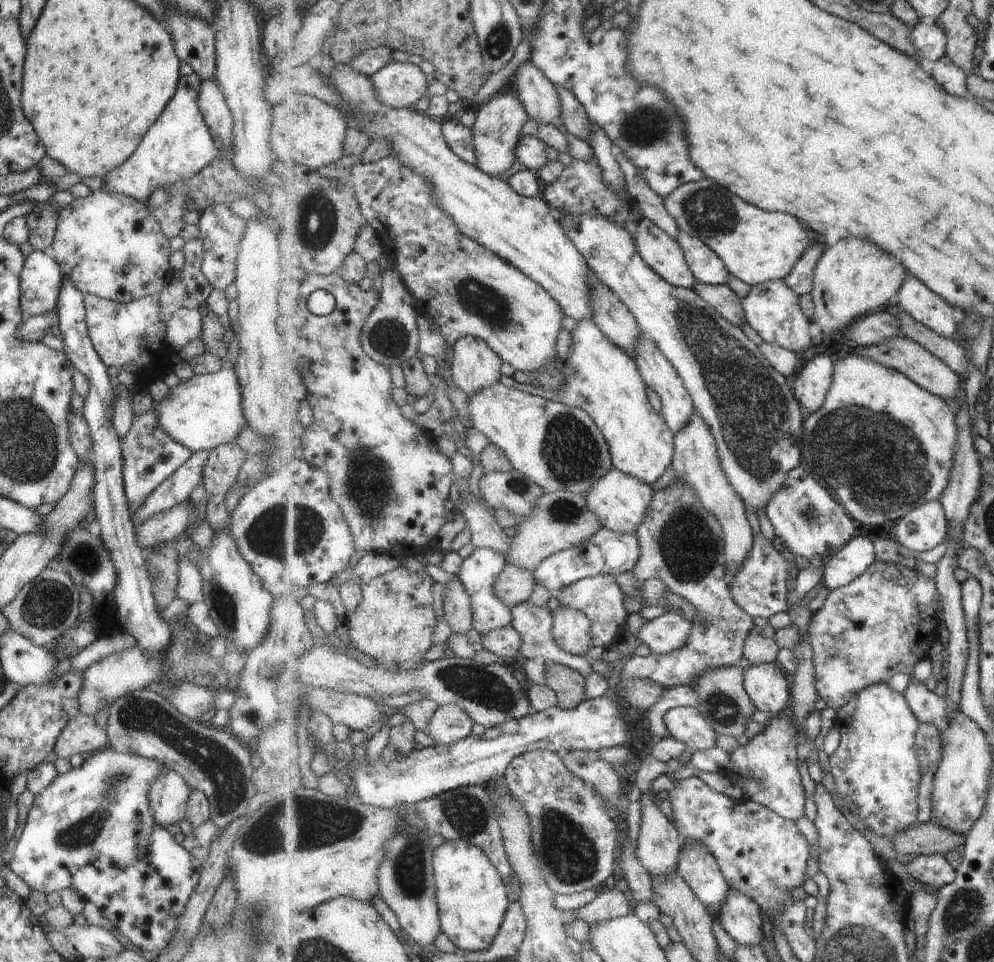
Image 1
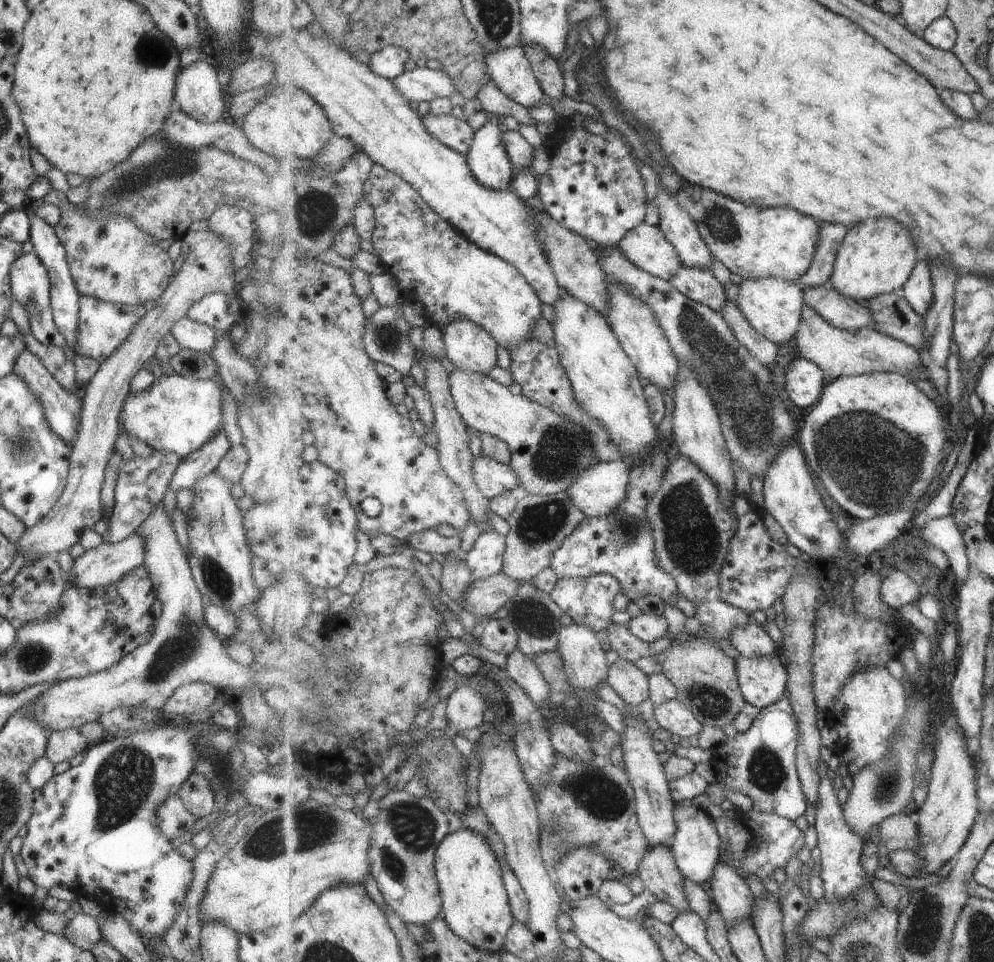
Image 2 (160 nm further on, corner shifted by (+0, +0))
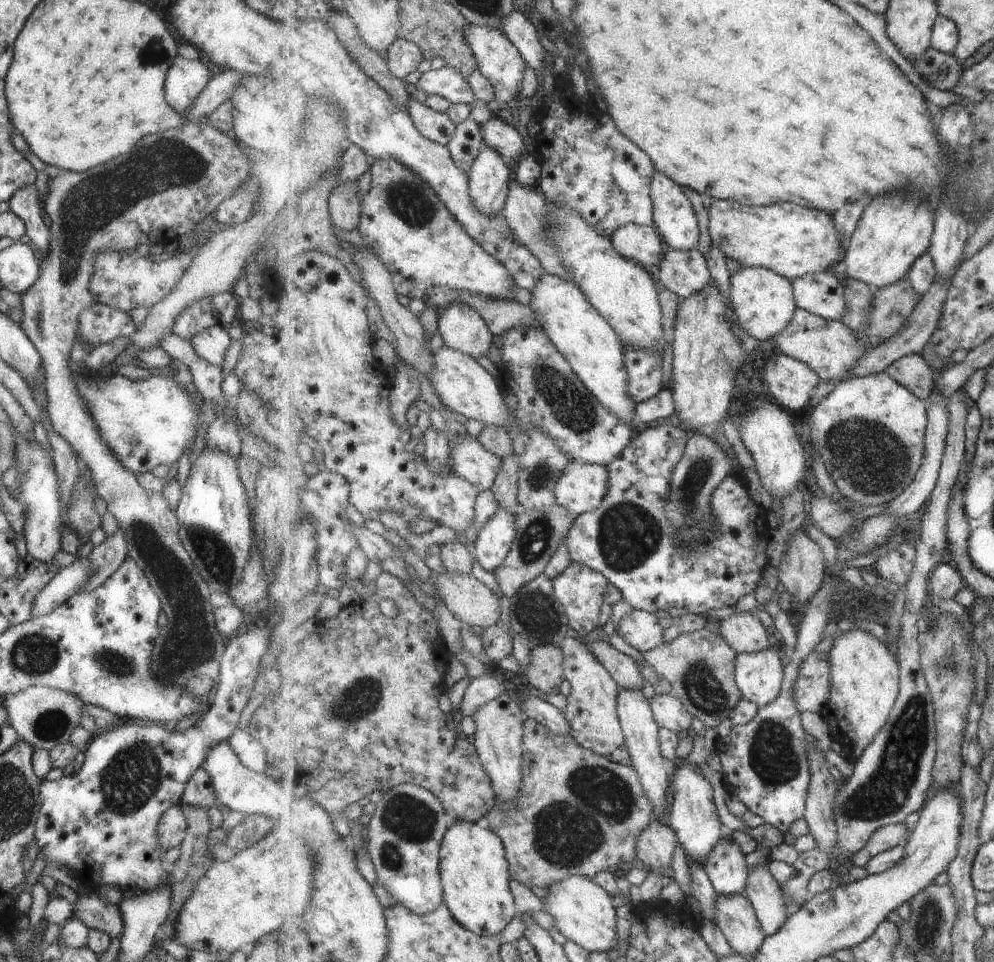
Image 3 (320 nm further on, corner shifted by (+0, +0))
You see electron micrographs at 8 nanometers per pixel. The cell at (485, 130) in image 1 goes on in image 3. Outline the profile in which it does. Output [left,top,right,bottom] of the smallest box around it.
[470,145,513,217]

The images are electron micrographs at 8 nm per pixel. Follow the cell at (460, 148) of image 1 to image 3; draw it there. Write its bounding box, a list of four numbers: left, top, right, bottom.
[408,98,457,146]

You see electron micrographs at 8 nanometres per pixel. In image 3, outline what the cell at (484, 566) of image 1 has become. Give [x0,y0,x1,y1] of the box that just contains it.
[474,505,518,571]

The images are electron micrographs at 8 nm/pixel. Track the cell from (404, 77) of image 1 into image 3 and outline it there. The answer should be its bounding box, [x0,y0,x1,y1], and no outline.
[415,66,478,104]

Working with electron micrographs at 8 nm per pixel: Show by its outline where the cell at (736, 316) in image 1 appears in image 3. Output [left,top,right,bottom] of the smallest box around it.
[658,249,712,300]

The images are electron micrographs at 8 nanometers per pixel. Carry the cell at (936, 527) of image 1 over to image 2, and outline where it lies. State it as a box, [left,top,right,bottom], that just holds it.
[919,510,970,584]

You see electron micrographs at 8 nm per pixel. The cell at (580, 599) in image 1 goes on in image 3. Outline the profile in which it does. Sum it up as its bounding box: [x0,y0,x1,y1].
[553,563,610,638]

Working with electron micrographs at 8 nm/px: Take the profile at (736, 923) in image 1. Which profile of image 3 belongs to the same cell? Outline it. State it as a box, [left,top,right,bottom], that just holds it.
[703,831,749,896]

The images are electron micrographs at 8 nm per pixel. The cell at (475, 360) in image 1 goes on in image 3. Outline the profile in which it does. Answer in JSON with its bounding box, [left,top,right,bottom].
[438,303,494,358]

